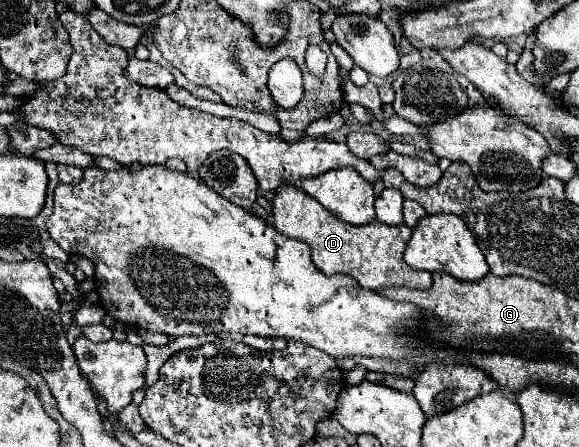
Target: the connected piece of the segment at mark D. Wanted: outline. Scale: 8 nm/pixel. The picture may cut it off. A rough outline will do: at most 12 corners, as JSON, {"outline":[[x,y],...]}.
{"outline":[[297,186],[273,196],[273,226],[315,266],[361,288],[429,288],[403,260],[405,224],[345,224]]}

